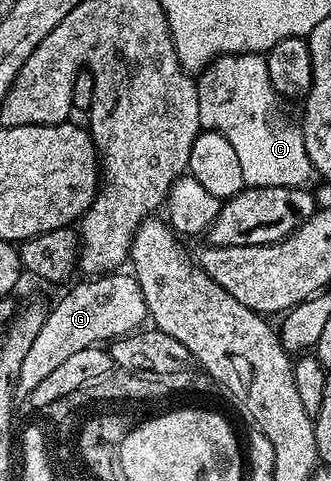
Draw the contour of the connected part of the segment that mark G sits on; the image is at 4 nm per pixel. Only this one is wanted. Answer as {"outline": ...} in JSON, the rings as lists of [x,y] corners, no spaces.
{"outline":[[[110,272],[108,275],[85,279],[71,288],[55,305],[48,310],[43,328],[39,329],[34,344],[19,368],[17,382],[18,396],[28,397],[31,389],[48,377],[61,362],[67,361],[74,353],[96,345],[121,338],[138,330],[148,318],[143,291],[131,273]]]}

